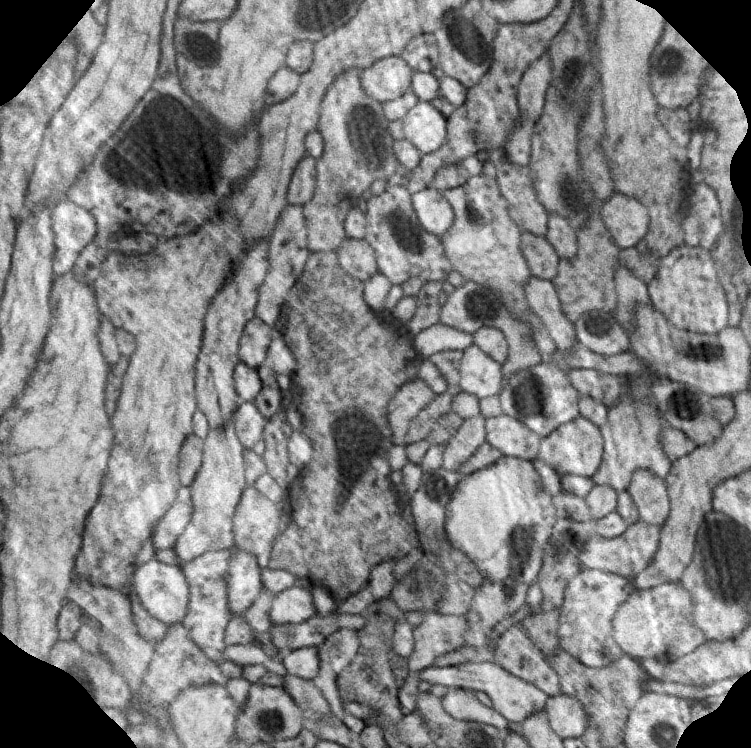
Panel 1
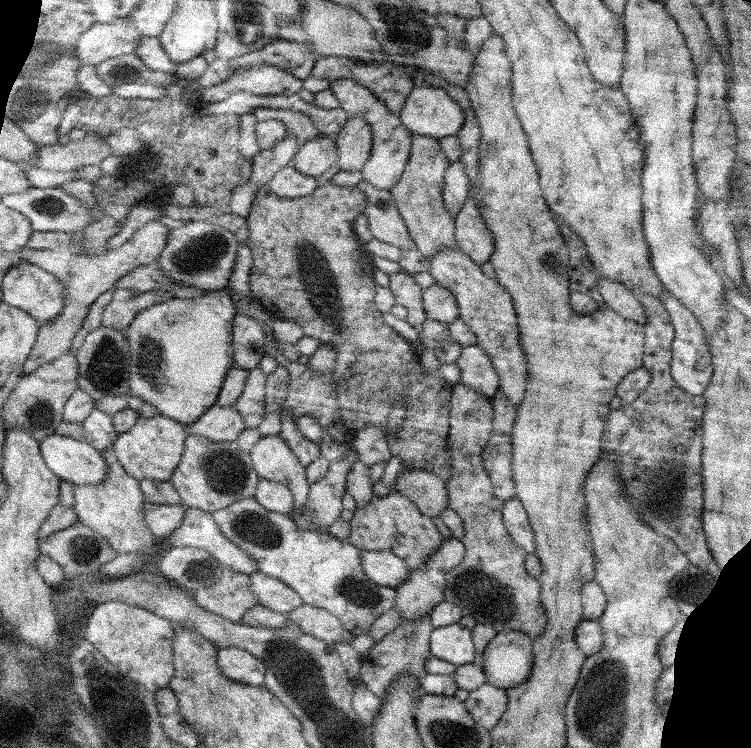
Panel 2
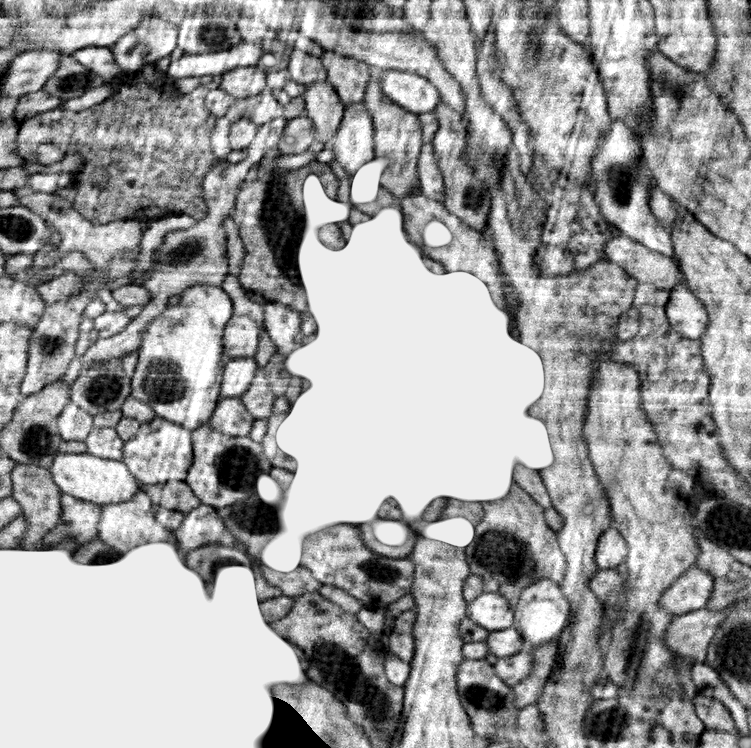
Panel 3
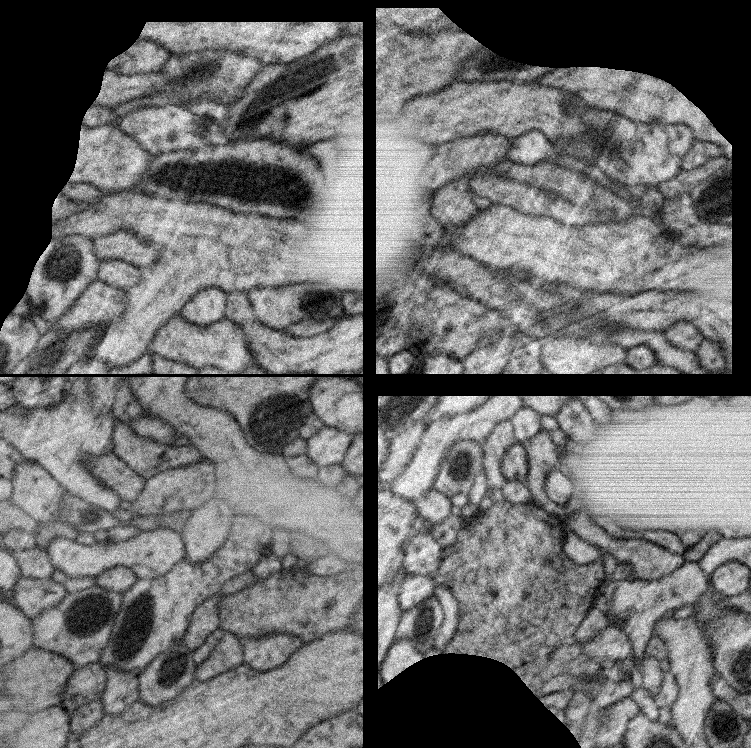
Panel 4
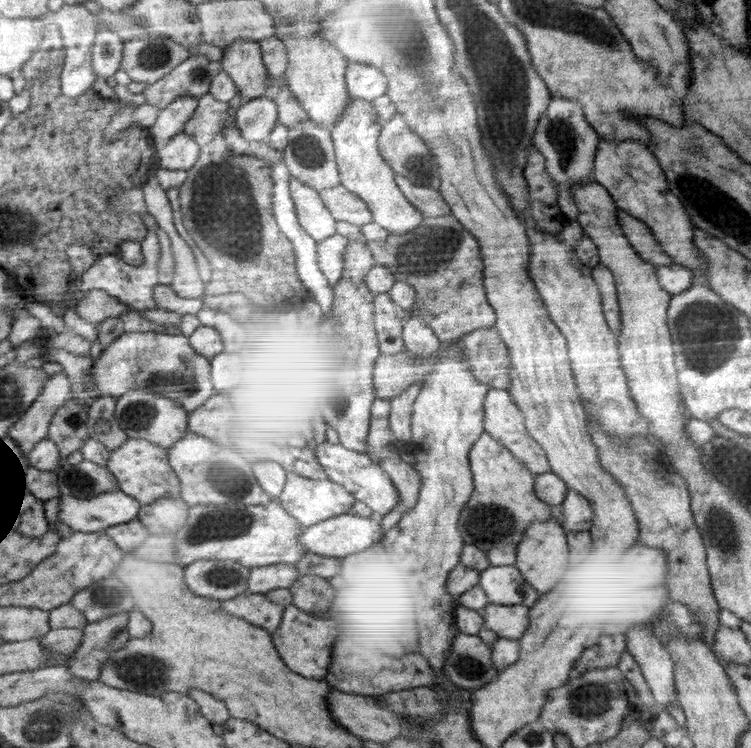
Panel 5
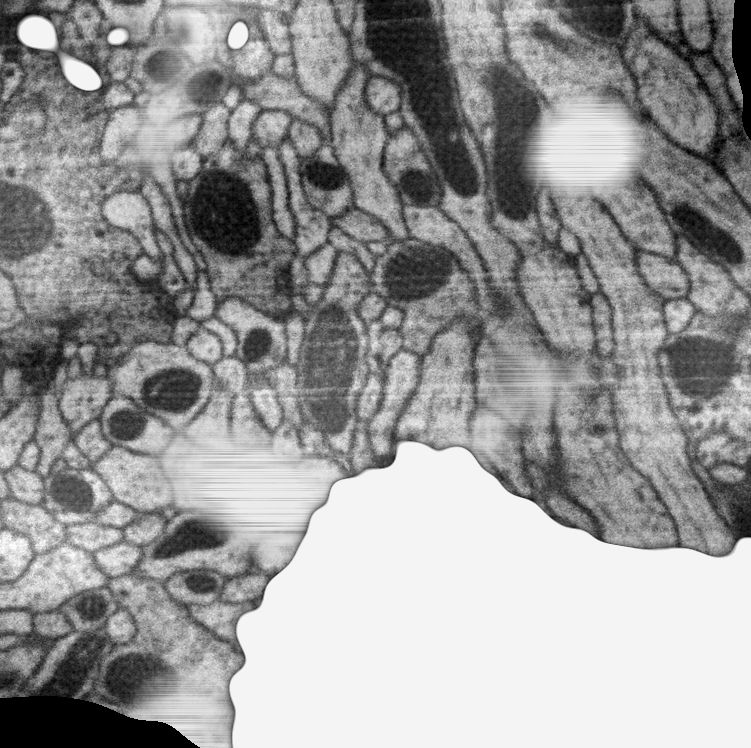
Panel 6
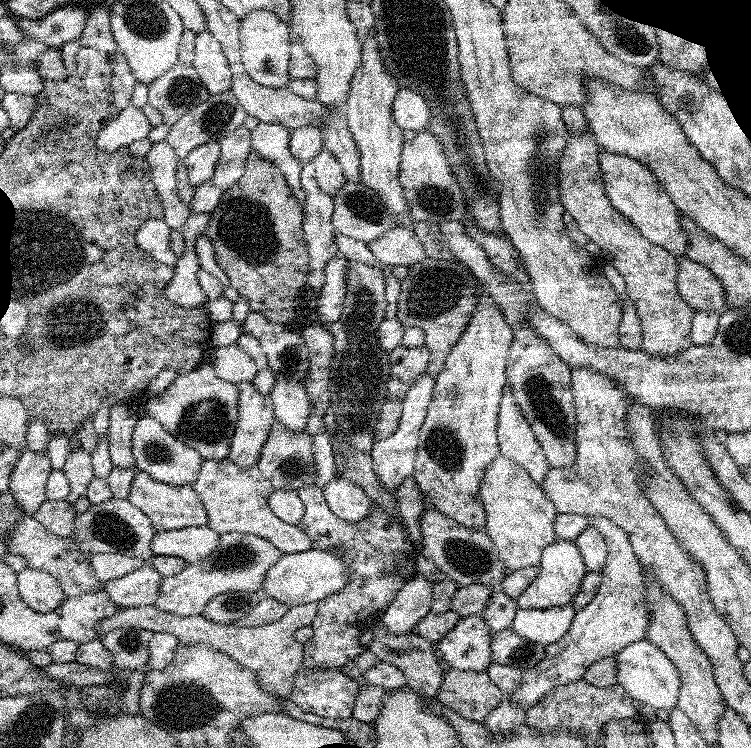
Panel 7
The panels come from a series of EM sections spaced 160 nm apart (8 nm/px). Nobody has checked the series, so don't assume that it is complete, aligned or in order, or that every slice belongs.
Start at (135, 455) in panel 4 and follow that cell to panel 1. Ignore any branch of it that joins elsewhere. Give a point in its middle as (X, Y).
(355, 254)

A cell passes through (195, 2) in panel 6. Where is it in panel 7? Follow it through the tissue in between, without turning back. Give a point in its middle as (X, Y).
(195, 20)

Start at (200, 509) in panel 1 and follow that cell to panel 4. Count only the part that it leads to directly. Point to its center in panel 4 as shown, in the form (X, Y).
(223, 344)

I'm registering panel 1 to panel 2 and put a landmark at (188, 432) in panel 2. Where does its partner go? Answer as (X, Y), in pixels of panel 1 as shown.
(536, 445)

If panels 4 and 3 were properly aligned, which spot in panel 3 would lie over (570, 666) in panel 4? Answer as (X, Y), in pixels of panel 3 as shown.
(83, 232)

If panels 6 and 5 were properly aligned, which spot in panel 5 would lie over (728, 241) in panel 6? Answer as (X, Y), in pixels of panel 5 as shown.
(725, 207)

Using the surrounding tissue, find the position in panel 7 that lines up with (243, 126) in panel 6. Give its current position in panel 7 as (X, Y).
(265, 148)

